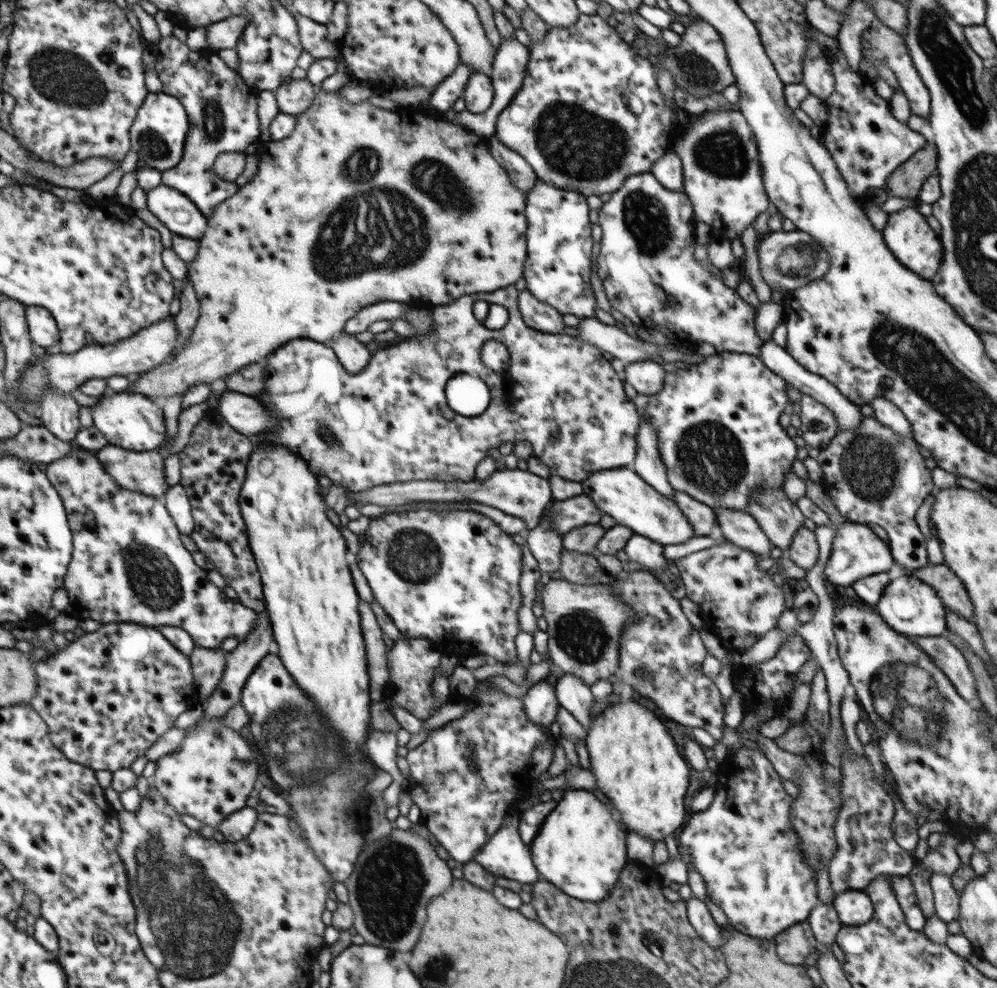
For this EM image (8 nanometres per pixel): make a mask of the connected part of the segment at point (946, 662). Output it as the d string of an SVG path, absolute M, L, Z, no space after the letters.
M946 636L909 638L918 648L921 648L933 663L949 678L956 687L958 694L973 704L978 703L975 676L969 669L968 661L961 650L956 648Z

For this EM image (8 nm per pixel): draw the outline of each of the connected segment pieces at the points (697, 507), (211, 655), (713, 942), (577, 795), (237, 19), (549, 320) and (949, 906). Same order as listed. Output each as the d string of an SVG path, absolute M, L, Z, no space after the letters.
M673 490L674 502L687 516L696 537L710 536L710 531L717 526L717 512L707 504L688 496L685 492Z
M196 645L189 658L191 659L191 666L195 671L196 686L199 687L197 696L200 698L200 702L206 702L218 686L225 671L225 652L220 650L220 648L202 648Z
M693 896L685 903L687 904L688 922L695 928L700 939L714 949L720 948L723 942L721 926L712 919L704 901Z
M566 788L562 799L548 814L542 828L534 841L530 843L529 849L533 858L534 866L540 872L540 880L556 885L568 896L581 901L596 902L605 899L613 892L614 884L624 866L629 862L626 856L626 842L618 828L618 822L612 818L612 814L606 810L602 798L595 792Z
M246 15L230 17L208 25L206 33L208 48L216 48L217 51L223 48L235 48L248 25L249 18Z
M527 288L518 293L518 308L526 326L547 334L564 333L564 314L540 302Z
M942 873L930 874L935 914L944 922L952 922L959 917L959 892L953 887L951 876Z

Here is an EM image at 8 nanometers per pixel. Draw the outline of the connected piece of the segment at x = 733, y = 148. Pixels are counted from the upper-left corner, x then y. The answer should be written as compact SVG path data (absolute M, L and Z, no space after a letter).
M716 111L698 119L686 134L679 134L671 150L681 160L684 192L693 206L696 221L708 224L729 239L740 234L770 206L759 161L757 142L740 111Z

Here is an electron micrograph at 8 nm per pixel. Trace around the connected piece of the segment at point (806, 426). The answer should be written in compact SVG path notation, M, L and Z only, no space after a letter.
M806 394L800 398L800 403L800 430L808 447L818 449L827 447L839 431L832 411Z

